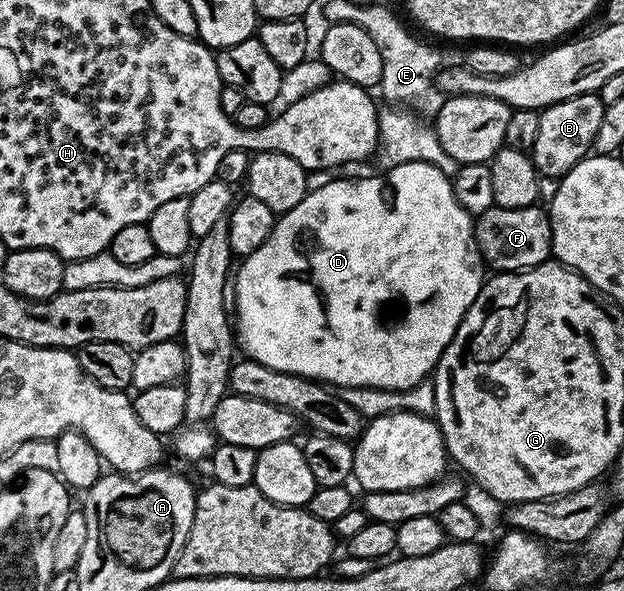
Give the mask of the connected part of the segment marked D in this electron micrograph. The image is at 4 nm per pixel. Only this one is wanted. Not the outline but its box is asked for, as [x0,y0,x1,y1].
[235,162,483,390]

